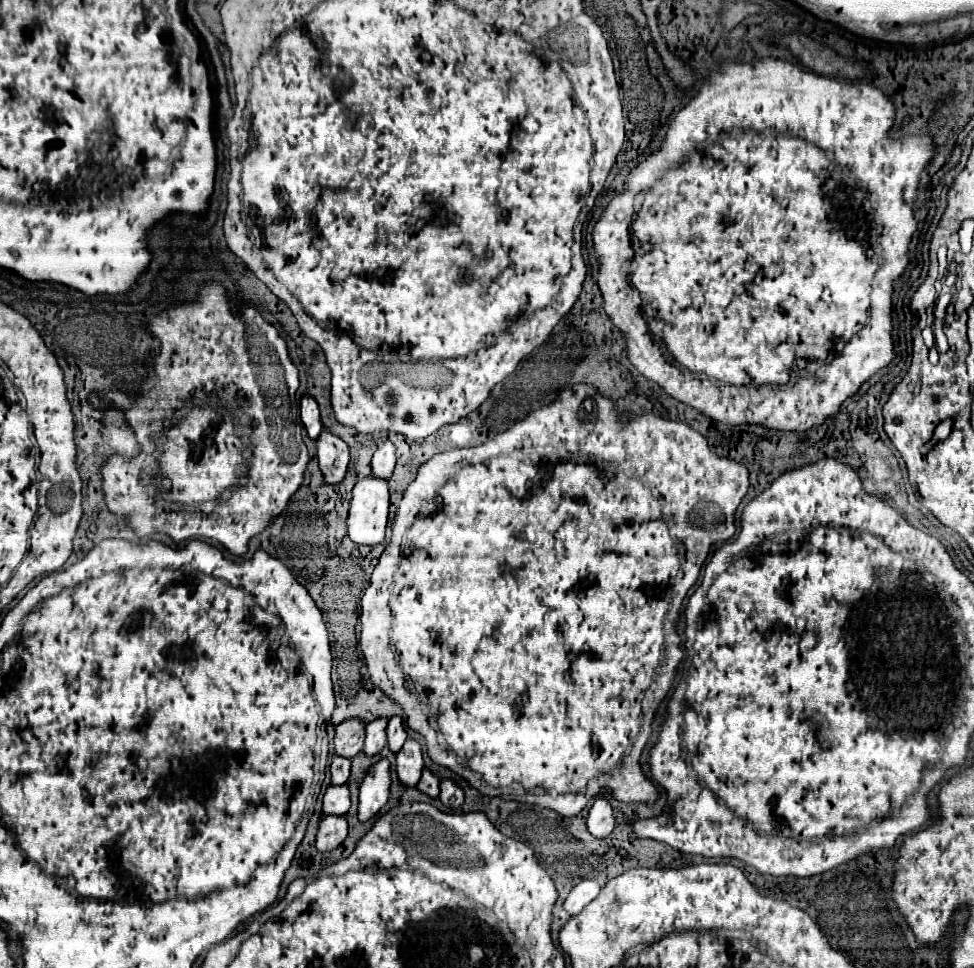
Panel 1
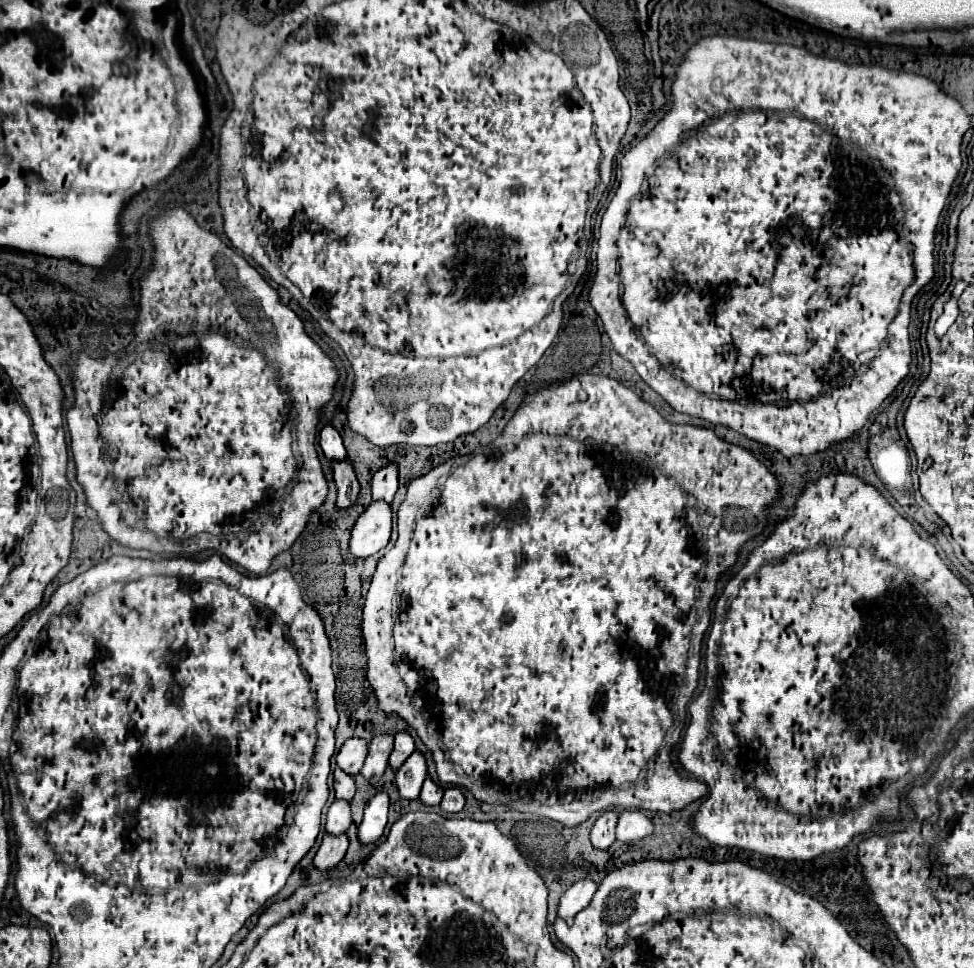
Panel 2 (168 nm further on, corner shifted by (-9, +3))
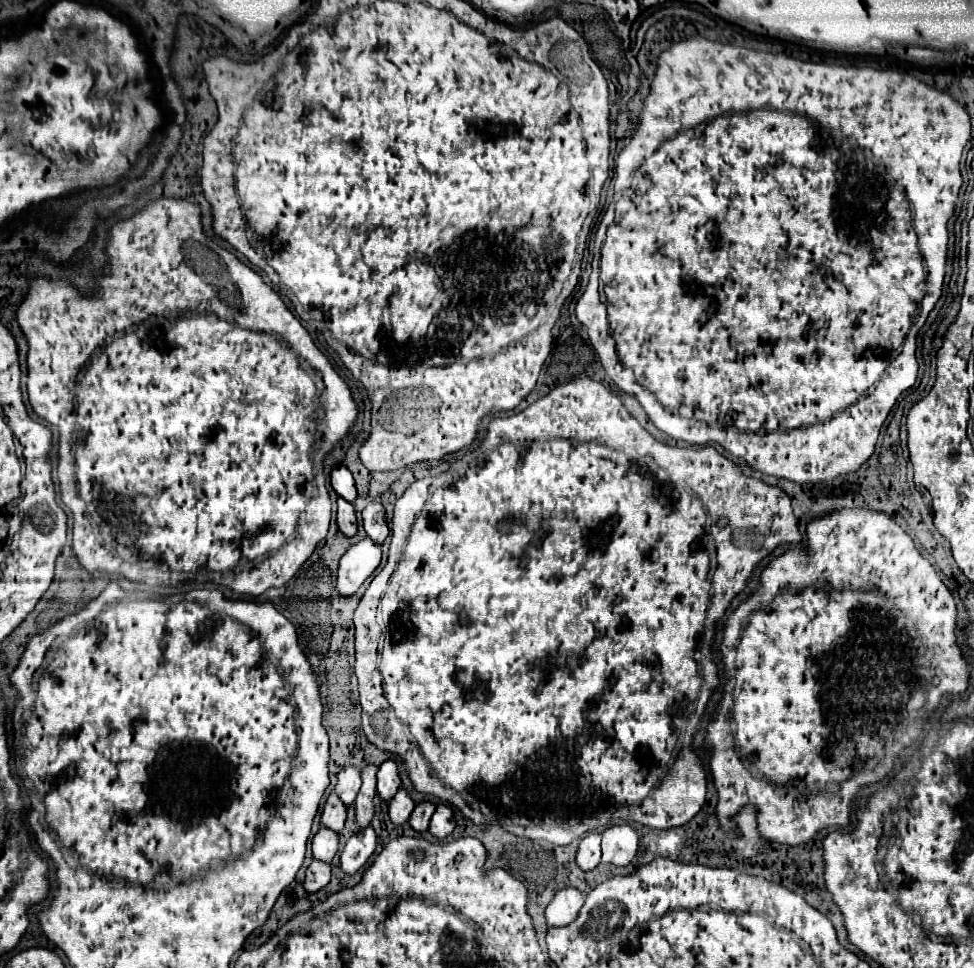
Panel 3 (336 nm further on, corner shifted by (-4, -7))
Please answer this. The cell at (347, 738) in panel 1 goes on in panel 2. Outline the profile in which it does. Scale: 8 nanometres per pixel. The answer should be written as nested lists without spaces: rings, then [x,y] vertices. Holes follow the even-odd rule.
[[[349,739],[337,753],[337,765],[347,775],[355,777],[361,771],[365,757],[367,757],[367,743],[363,743],[363,739]]]

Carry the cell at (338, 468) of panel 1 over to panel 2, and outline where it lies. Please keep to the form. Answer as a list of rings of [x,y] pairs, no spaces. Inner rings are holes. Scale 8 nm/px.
[[[331,463],[333,465],[333,477],[337,485],[337,507],[347,509],[357,501],[359,495],[359,483],[353,471],[353,465],[347,463]]]

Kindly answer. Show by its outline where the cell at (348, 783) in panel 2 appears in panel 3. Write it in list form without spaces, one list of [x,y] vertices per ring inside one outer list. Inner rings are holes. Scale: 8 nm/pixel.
[[[332,791],[330,797],[326,799],[326,805],[322,809],[322,817],[320,817],[322,825],[332,829],[332,831],[342,831],[344,821],[346,821],[346,805],[342,805],[340,797]]]

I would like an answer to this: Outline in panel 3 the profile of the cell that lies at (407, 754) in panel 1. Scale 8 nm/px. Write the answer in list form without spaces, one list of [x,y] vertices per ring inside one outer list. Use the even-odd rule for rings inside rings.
[[[400,787],[398,793],[390,799],[390,805],[388,805],[388,815],[390,815],[390,819],[392,819],[396,825],[402,825],[402,823],[408,821],[412,809],[414,809],[414,801],[412,801],[410,793],[408,793],[404,787]]]

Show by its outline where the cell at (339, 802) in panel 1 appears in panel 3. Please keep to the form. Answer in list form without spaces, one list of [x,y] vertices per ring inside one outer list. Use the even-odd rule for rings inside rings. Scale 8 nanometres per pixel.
[[[320,829],[314,835],[312,851],[314,851],[314,857],[318,857],[322,861],[332,861],[332,857],[338,851],[338,833],[334,833],[330,829]]]

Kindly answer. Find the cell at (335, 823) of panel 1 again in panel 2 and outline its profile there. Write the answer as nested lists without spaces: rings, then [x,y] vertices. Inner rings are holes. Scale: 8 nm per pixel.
[[[325,835],[323,837],[323,843],[319,847],[319,851],[315,853],[313,857],[313,865],[321,871],[329,871],[333,869],[343,857],[345,857],[345,851],[347,851],[347,835]]]

